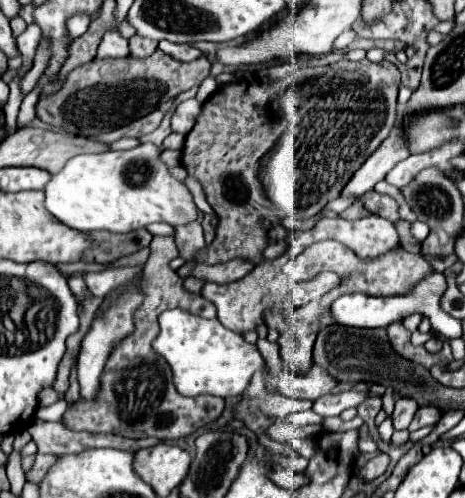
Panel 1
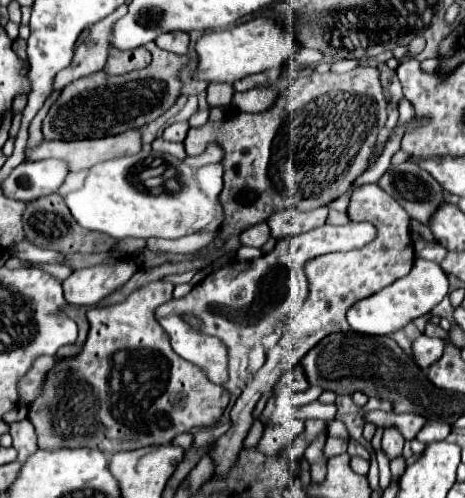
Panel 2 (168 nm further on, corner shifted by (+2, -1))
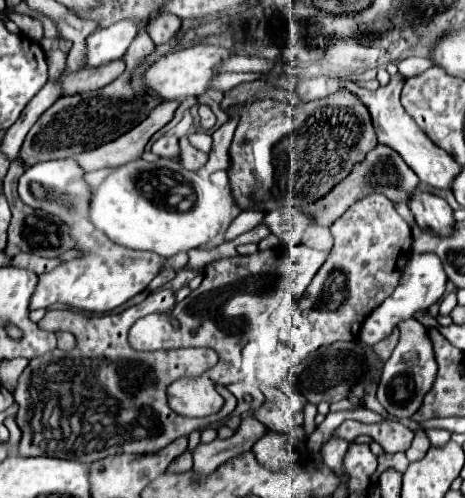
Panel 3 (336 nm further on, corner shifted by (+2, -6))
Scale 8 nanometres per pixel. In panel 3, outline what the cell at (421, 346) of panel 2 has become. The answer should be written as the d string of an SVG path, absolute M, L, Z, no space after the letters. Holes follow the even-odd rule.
M405 319L397 325L397 329L399 329L401 337L399 337L399 343L397 343L393 355L389 357L389 361L383 367L379 387L377 387L377 399L391 417L407 419L421 407L423 397L433 387L437 363L433 359L433 345L431 345L431 339L427 337L427 329L419 321Z

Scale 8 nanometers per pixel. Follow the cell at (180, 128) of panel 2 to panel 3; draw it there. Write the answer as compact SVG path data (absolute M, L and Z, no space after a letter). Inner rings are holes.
M165 135L165 137L159 137L151 151L157 155L157 157L163 157L163 159L175 159L179 157L179 141L175 135Z

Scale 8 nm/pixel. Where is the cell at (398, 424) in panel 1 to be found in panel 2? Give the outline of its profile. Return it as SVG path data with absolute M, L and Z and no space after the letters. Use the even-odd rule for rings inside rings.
M395 426L385 428L385 432L383 432L383 444L381 446L387 452L389 460L399 456L403 452L403 444L405 444L405 440L401 438L401 434L399 434L399 430Z

